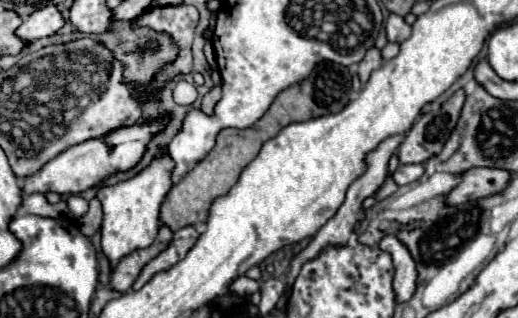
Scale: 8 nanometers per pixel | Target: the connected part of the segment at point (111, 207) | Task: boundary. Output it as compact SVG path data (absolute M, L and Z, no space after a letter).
M162 147L160 155L150 161L148 167L144 167L134 177L120 181L116 185L98 183L98 199L104 207L104 223L102 223L102 249L106 257L110 259L110 265L118 261L118 257L124 257L126 253L132 253L134 249L144 249L152 245L154 237L158 235L158 209L170 191L172 185L172 171L174 161L168 155L168 149Z

